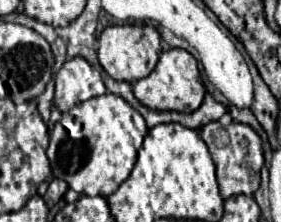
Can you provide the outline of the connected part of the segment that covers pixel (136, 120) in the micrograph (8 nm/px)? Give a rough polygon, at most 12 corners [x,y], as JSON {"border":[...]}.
{"border":[[103,94],[55,124],[57,178],[111,196],[131,174],[147,126]]}

